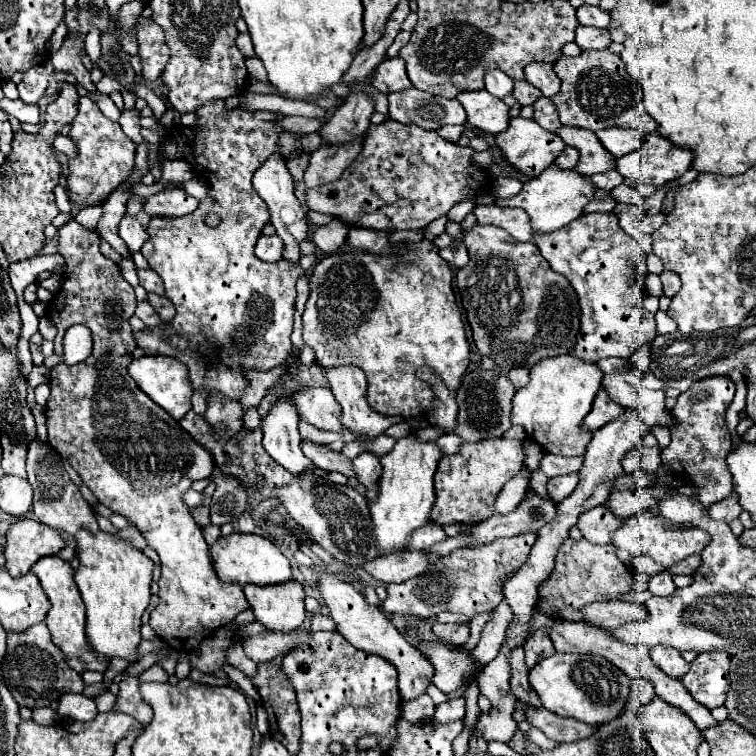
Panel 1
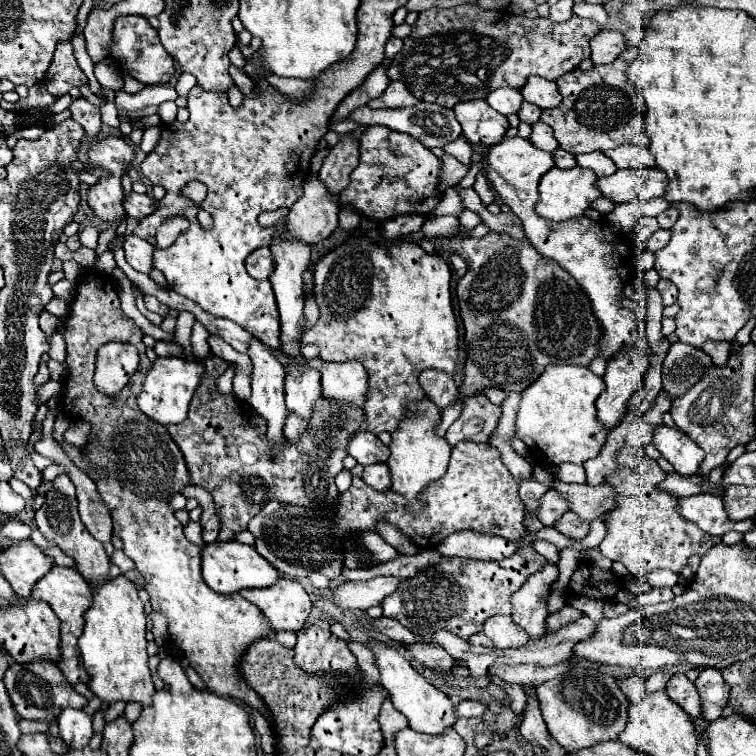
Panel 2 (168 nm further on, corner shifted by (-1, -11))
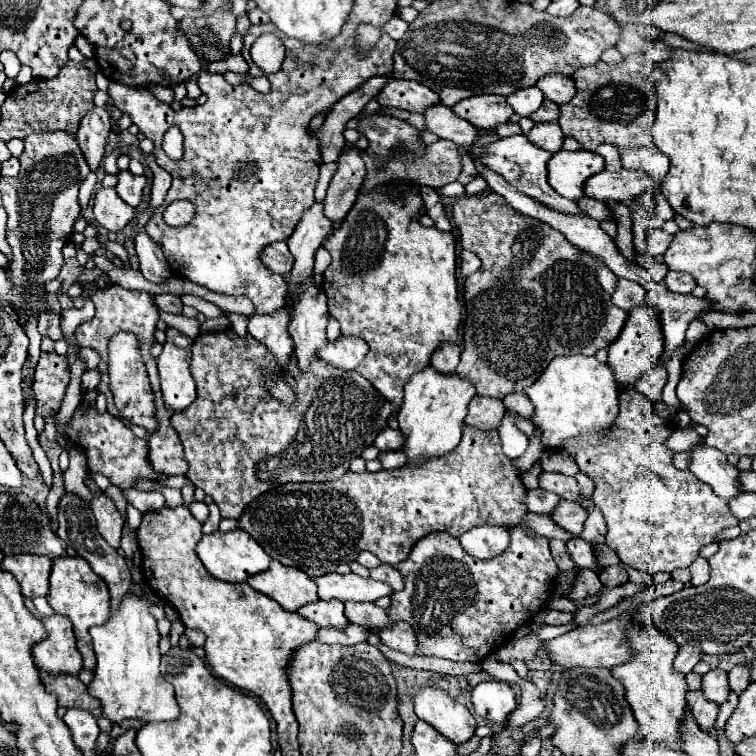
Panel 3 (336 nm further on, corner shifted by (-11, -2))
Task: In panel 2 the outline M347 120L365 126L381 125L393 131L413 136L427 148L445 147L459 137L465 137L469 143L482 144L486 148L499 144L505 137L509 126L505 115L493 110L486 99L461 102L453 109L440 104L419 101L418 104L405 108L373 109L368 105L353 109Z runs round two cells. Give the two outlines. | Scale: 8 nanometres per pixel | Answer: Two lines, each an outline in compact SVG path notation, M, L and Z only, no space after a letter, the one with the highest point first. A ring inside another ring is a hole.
M486 99L461 102L452 110L461 125L462 137L486 148L499 144L510 127L508 118L493 110Z
M419 101L418 104L405 108L373 109L368 105L353 109L347 120L352 120L365 126L381 125L393 131L402 132L413 136L427 148L445 147L462 137L462 128L455 117L455 111L445 108L440 104Z

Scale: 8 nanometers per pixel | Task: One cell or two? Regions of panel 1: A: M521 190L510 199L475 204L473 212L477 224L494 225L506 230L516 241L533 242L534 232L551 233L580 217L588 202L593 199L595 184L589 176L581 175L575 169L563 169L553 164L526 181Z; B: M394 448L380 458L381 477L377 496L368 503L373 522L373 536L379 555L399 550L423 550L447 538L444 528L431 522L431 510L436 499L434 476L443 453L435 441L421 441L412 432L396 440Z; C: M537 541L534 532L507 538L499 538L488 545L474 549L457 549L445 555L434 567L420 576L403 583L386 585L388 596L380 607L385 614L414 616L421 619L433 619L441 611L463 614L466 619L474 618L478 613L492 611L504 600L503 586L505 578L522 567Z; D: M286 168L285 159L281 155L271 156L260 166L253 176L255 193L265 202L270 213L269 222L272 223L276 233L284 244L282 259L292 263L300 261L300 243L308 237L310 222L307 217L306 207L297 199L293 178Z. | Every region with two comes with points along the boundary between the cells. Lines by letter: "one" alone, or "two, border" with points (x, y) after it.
A: two, border (496, 203), (519, 207), (528, 216), (533, 232)
B: two, border (431, 522), (426, 522), (419, 526), (409, 536), (403, 549)
C: one
D: one

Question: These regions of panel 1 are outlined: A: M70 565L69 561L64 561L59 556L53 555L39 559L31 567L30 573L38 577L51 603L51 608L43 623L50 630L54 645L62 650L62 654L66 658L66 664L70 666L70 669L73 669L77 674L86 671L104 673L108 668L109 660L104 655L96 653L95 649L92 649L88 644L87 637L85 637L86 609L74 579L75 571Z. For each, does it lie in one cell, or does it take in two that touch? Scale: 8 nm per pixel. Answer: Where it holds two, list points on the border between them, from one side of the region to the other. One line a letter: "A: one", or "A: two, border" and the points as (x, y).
A: one

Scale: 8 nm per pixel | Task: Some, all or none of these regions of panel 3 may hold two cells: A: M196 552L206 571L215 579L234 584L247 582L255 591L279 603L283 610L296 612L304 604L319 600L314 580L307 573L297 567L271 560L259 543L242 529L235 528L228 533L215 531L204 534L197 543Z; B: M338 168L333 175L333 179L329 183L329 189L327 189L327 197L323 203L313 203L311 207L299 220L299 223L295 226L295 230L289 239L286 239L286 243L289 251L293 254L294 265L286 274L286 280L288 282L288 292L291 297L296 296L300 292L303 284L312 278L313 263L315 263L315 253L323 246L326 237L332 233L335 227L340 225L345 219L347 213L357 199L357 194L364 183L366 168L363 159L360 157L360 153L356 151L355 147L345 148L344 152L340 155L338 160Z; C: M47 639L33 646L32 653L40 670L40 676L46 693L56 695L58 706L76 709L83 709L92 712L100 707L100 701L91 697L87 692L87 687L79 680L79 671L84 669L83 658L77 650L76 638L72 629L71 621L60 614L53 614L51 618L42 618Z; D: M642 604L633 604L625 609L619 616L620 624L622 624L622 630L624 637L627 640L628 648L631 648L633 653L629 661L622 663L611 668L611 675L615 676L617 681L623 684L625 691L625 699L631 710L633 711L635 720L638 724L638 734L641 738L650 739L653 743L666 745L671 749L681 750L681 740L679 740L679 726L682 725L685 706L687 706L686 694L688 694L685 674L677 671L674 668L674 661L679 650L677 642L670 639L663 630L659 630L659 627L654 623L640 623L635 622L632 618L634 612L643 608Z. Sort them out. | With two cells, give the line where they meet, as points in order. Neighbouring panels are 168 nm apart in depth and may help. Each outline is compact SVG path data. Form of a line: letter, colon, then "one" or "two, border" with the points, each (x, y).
A: two, border (272, 560), (267, 568), (252, 574), (246, 581)
B: two, border (323, 203), (322, 211), (324, 215), (335, 226)
C: two, border (40, 672), (63, 673), (76, 676)
D: one

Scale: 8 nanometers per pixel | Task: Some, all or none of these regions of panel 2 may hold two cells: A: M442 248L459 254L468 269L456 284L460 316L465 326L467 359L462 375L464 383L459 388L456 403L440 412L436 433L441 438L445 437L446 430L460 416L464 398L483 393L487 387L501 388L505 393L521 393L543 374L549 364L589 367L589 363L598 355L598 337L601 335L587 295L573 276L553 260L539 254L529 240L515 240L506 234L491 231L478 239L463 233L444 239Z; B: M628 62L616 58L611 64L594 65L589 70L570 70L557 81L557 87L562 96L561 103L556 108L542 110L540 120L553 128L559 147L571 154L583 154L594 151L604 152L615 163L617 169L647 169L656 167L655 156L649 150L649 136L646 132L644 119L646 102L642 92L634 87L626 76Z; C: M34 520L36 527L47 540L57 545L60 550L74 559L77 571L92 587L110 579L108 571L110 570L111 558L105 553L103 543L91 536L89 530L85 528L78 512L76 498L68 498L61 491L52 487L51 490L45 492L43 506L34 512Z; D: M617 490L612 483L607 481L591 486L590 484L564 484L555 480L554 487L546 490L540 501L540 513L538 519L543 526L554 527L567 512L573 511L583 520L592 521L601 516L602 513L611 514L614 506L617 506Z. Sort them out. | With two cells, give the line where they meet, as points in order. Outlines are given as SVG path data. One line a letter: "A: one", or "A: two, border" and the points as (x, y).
A: one
B: two, border (648, 147), (624, 143), (603, 151)
C: one
D: two, border (553, 488), (568, 499), (571, 510)

